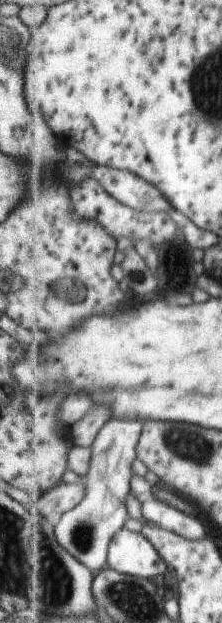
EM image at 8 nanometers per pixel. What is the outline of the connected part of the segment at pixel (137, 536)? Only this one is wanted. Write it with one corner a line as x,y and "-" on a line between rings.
127,527
115,533
109,551
109,567
127,575
158,582
170,571
158,547
147,539
144,532
138,533

